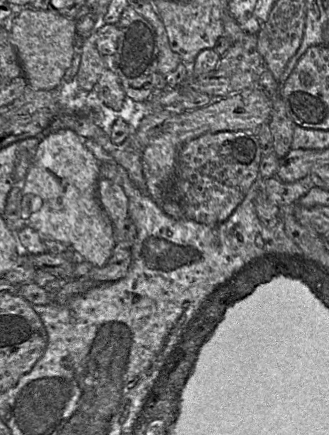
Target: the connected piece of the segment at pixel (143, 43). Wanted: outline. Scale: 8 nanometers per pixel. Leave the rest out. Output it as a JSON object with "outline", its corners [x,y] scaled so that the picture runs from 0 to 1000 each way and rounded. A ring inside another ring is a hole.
{"outline":[[[392,9],[359,51],[359,108],[347,129],[313,131],[322,152],[347,163],[386,223],[444,234],[468,214],[465,179],[480,166],[480,113],[459,55]]]}

